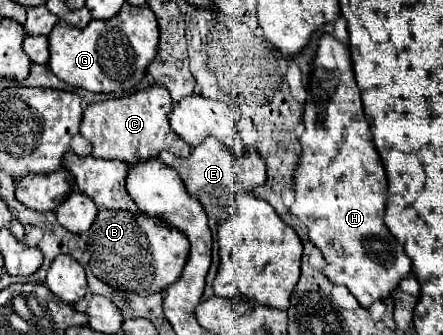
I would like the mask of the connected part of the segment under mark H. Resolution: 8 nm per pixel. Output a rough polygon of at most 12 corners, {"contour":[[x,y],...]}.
{"contour":[[320,39],[290,211],[362,307],[412,261],[348,47]]}

